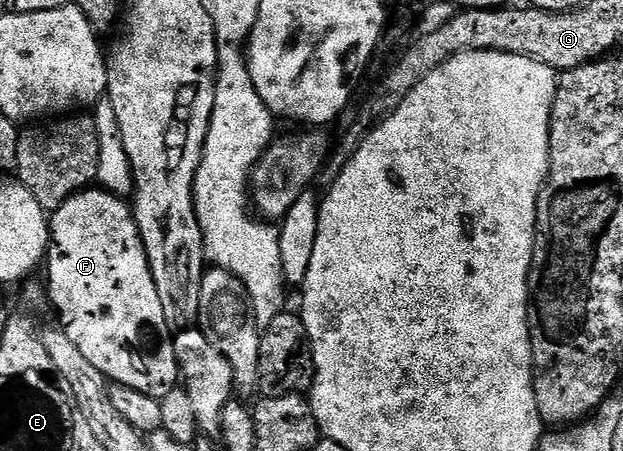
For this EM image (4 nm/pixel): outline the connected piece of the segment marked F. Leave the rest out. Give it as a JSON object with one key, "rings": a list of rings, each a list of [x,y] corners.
{"rings":[[[94,190],[78,192],[49,216],[50,245],[44,260],[48,303],[58,310],[58,323],[69,340],[96,369],[100,369],[100,373],[106,375],[111,384],[136,389],[160,401],[180,383],[174,336],[164,319],[163,306],[156,293],[152,269],[131,204],[111,191]]]}

